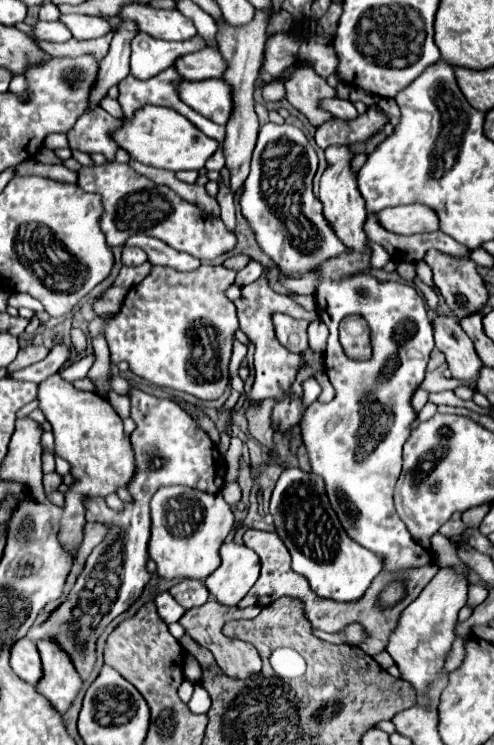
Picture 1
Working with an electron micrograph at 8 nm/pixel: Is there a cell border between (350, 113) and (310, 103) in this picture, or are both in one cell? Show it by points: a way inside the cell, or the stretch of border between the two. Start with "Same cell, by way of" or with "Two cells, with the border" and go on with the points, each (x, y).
Two cells, with the border (333, 117), (332, 114), (330, 114), (330, 112), (328, 112), (322, 106), (322, 104), (324, 100), (332, 98), (336, 99), (337, 97)

